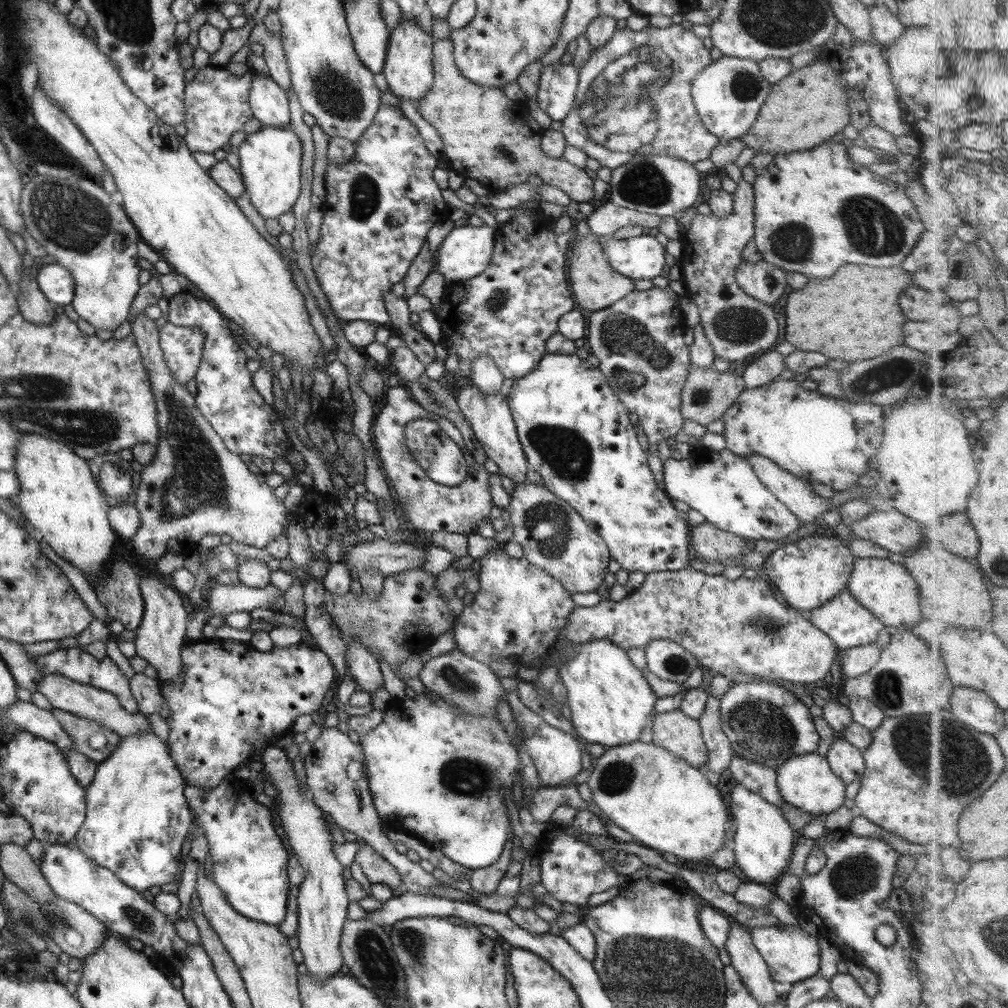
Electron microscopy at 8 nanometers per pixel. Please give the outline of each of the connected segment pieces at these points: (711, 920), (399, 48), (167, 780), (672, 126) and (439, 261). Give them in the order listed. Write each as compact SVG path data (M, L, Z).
M704 902L699 903L697 909L698 922L706 938L716 948L724 947L732 919Z
M403 17L397 26L398 28L390 31L386 64L381 74L386 77L392 95L408 102L420 102L422 96L426 96L431 85L434 84L433 45L435 40L430 33L424 32L416 21L408 20L406 17Z
M141 730L137 734L131 734L122 738L120 746L105 760L97 765L97 771L90 786L86 788L86 813L85 821L82 823L75 839L77 840L77 846L79 851L84 853L94 864L111 870L114 876L118 877L124 884L130 888L142 893L145 890L153 889L158 890L162 884L172 884L172 882L179 879L180 873L182 873L182 867L178 862L178 856L182 848L182 842L189 834L191 826L192 812L189 809L189 804L185 798L185 785L186 781L179 768L176 766L174 760L171 759L169 749L155 735L151 730Z
M648 22L640 32L627 28L617 30L608 44L592 50L589 60L583 62L579 70L574 110L562 121L559 131L565 136L569 148L579 148L611 171L630 162L630 157L636 153L662 153L692 164L706 160L718 144L719 137L707 131L697 113L690 90L698 73L712 62L710 50L704 47L703 40L681 24L672 23L666 28L656 28Z
M459 223L452 229L436 251L436 267L444 275L447 284L478 276L490 266L495 249L495 233L495 228L485 224L481 227L470 227Z

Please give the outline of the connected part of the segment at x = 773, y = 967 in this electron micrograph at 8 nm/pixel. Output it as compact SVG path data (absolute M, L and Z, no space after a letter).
M800 926L754 927L749 931L754 946L767 962L776 982L786 982L786 984L793 985L819 973L820 946L818 939L809 935Z

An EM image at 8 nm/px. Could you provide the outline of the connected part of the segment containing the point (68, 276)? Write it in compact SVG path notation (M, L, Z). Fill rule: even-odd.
M58 263L44 264L38 270L36 282L44 296L54 304L72 304L75 295L73 274Z

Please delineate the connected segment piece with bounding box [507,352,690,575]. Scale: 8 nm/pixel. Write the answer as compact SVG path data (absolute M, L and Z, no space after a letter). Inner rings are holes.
M547 352L538 361L538 366L530 374L514 380L512 391L507 396L507 401L516 425L519 441L529 464L529 470L536 470L543 478L544 487L553 492L558 498L572 505L572 508L578 512L584 522L602 538L602 541L609 549L611 559L618 562L623 570L629 573L642 572L648 575L650 572L678 571L689 565L688 546L690 546L690 540L688 540L689 526L685 520L686 516L678 512L676 507L672 505L672 500L666 496L666 493L661 488L658 488L647 461L647 454L642 450L642 446L636 437L636 426L629 419L628 414L630 411L616 396L609 380L597 366L591 365L587 360L580 359L576 354Z

